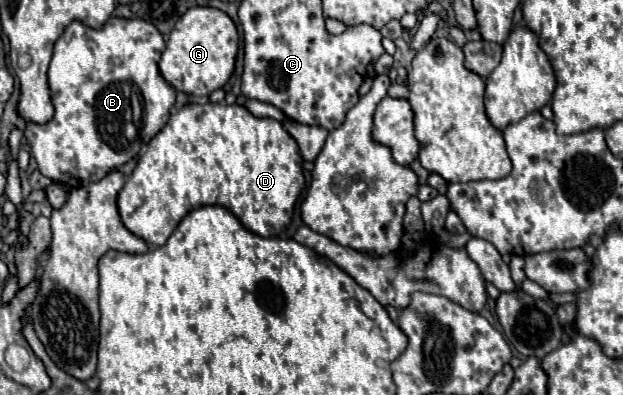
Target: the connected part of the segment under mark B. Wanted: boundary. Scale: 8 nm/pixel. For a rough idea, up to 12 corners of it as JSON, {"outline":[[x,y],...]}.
{"outline":[[142,18],[72,22],[52,122],[24,132],[44,176],[104,178],[160,132],[176,90]]}

